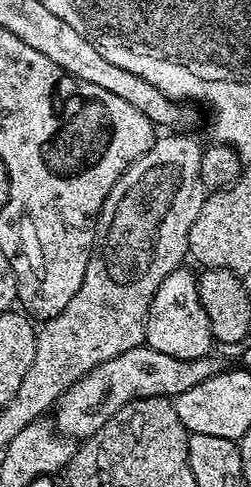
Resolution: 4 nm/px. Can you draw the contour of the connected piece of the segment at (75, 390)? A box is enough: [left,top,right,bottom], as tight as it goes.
[54,344,222,440]

